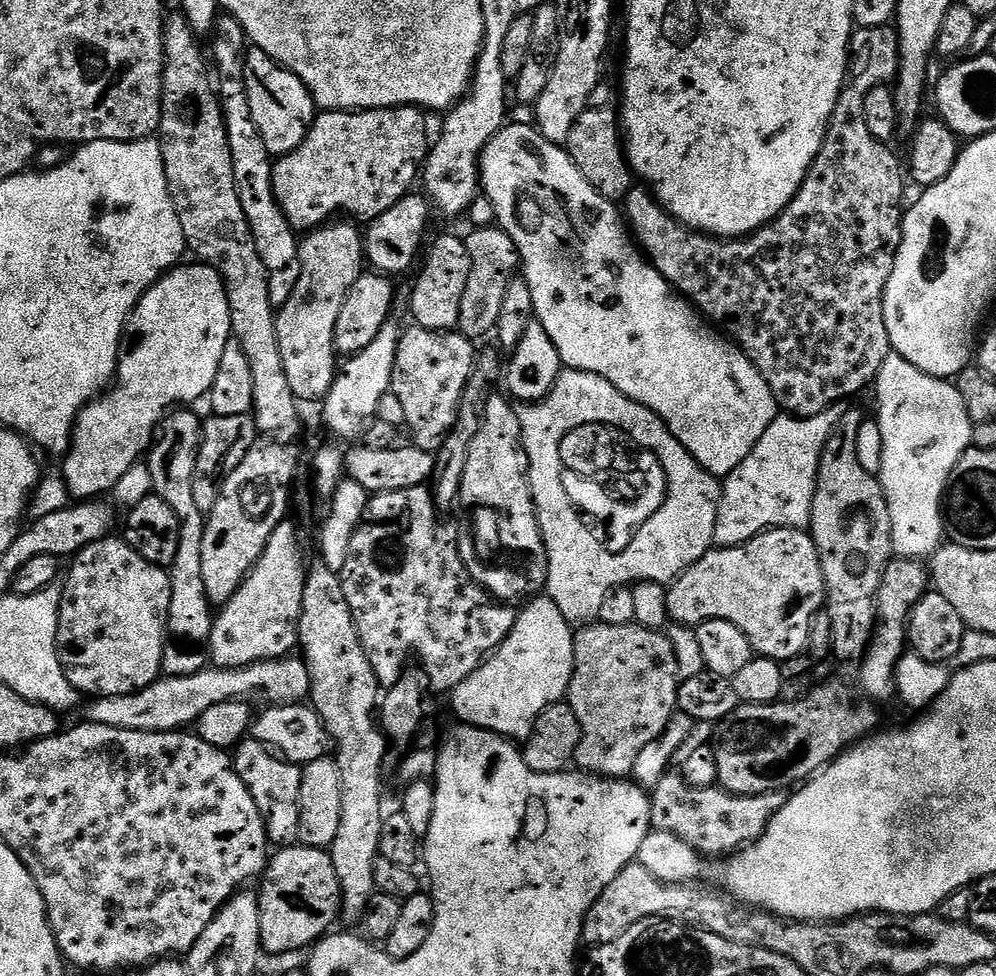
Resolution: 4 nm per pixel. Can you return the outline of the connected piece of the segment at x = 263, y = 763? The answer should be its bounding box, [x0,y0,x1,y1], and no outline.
[234,738,303,846]

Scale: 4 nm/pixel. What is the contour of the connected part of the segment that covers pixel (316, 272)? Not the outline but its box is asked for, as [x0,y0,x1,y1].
[276,222,366,402]

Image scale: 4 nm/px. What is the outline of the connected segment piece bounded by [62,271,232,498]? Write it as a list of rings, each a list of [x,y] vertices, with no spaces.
[[[175,271],[164,273],[159,282],[138,302],[128,318],[120,358],[116,361],[114,383],[103,394],[89,400],[76,417],[72,443],[68,445],[62,460],[62,475],[73,497],[100,498],[111,493],[116,483],[152,447],[160,421],[177,406],[195,405],[195,400],[203,396],[205,399],[212,391],[214,374],[218,374],[218,362],[222,362],[222,350],[226,350],[232,336],[230,306],[224,285],[215,279],[200,280],[196,284],[196,292],[186,293],[184,300],[172,300],[176,296],[176,275]]]

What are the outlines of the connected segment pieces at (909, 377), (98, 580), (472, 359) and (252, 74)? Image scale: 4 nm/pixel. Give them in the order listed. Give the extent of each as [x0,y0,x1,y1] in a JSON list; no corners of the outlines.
[[874,354,974,558],[56,538,170,698],[391,326,478,454],[244,46,318,157]]

